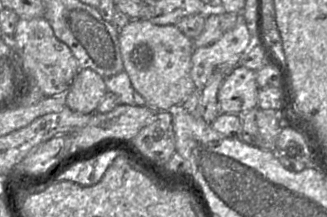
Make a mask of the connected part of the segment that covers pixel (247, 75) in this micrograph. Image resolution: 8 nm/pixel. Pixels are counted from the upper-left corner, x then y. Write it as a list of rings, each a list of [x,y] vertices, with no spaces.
[[[236,66],[226,76],[218,91],[220,113],[240,114],[257,107],[259,87],[256,72]]]

